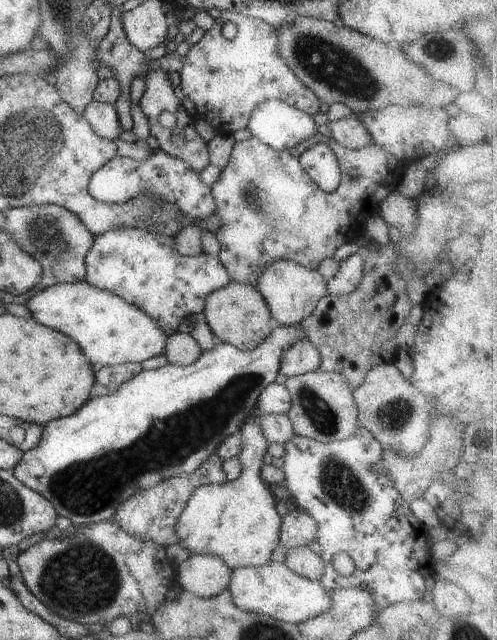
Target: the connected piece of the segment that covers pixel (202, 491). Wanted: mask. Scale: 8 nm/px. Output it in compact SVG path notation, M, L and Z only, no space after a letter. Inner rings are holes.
M253 414L240 427L241 450L237 455L240 465L240 474L233 480L217 485L206 482L193 490L191 497L186 501L182 514L175 522L175 533L191 554L211 554L219 557L231 570L237 567L259 567L270 562L273 550L277 548L280 534L280 516L276 512L277 500L270 494L267 484L260 478L262 458L268 447L258 428L259 415Z

